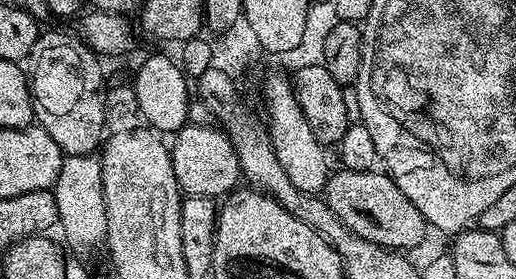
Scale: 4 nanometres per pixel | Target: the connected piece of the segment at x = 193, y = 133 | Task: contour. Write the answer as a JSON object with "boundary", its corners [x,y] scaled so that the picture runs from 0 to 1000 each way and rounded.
{"boundary":[[[362,448],[335,487],[337,513],[329,527],[329,573],[333,606],[341,620],[345,674],[355,703],[397,699],[401,706],[436,706],[455,681],[465,656],[465,616],[457,577],[457,534],[450,534],[450,505],[438,484],[436,466],[413,455],[378,455]]]}

